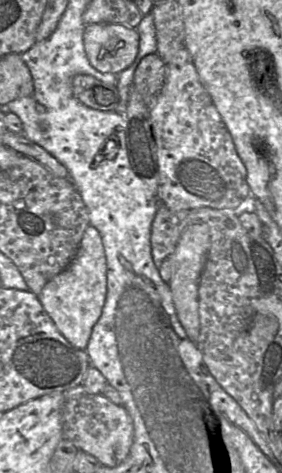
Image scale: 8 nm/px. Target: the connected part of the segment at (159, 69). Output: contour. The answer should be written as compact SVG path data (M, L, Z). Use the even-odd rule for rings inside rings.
M157 53L146 55L135 69L133 87L149 108L154 105L162 91L165 72L166 64Z

